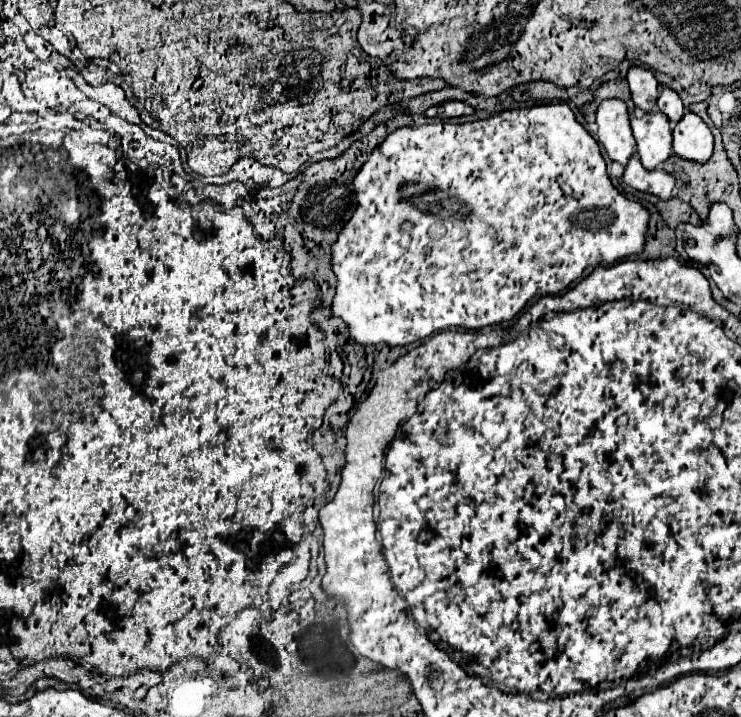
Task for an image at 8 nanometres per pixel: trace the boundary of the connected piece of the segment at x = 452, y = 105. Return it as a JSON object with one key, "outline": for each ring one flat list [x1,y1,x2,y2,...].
{"outline":[[445,102,441,106,437,106,437,116,439,118,459,118,459,116,471,116,475,110,471,106,467,106,465,102]]}

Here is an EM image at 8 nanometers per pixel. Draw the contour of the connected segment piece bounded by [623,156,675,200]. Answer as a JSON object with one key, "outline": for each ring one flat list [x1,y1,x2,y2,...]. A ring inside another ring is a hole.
{"outline":[[633,156,633,160,629,160,625,174,623,174,623,182,639,192,649,192,655,194,661,200,669,200,673,198,673,188,675,188,675,178,671,174,667,174,665,170,657,170,657,172,649,172,647,168,643,168,643,164,639,162,637,156]]}

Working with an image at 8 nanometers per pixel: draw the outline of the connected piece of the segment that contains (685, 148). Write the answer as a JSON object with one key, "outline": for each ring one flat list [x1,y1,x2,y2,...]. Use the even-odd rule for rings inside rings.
{"outline":[[687,112,673,130,673,150,679,158,705,164,713,154,713,134,693,112]]}

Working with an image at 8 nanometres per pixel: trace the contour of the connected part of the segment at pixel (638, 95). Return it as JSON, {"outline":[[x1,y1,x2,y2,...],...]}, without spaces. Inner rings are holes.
{"outline":[[635,66,627,74,627,82,631,88,631,96,637,108,643,112,653,112,659,98,659,82,655,80,653,72,641,66]]}

